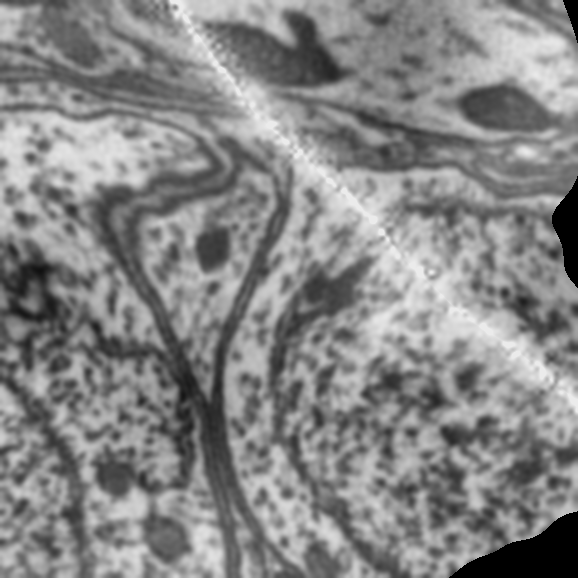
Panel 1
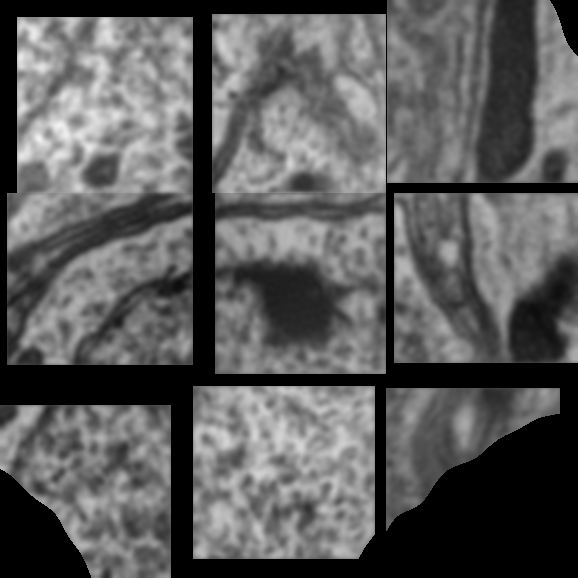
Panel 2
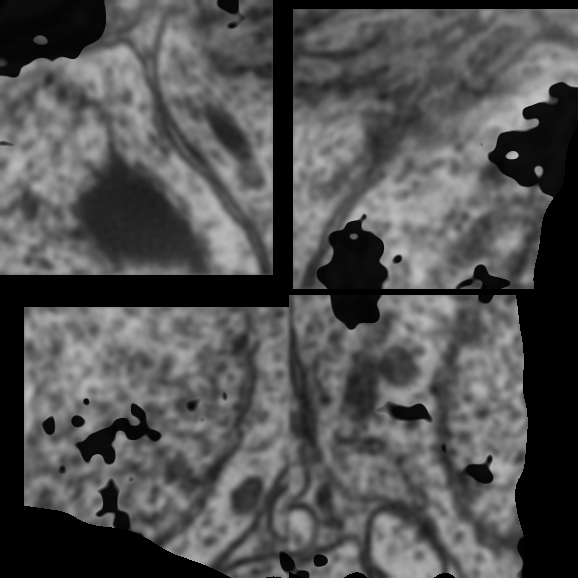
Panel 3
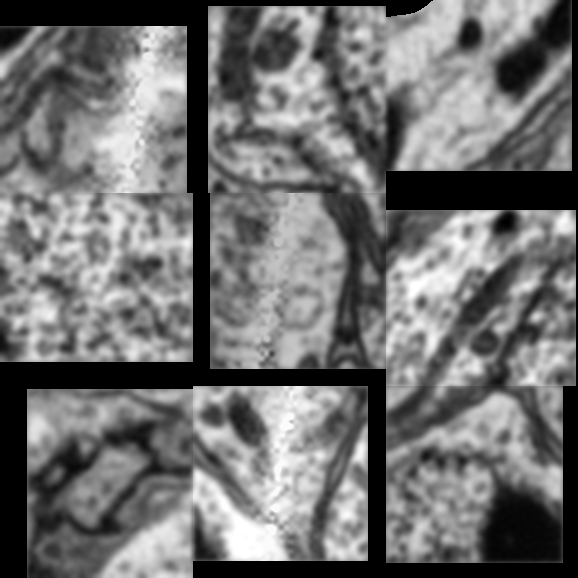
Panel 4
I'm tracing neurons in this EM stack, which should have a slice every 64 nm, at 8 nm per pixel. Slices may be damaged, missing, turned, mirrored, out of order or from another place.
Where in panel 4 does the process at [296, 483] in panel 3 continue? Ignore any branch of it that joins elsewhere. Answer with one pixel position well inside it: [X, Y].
[375, 330]

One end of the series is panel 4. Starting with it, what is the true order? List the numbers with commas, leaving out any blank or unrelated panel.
4, 3, 2, 1

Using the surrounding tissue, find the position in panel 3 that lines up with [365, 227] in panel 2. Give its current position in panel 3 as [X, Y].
[144, 103]

